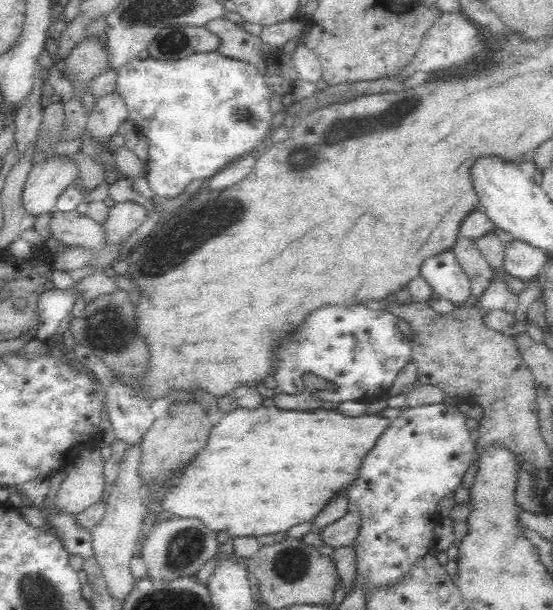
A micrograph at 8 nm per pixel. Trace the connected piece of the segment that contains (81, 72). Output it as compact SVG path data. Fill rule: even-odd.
M84 38L71 50L63 62L60 77L64 77L68 82L71 80L83 84L89 84L95 77L111 68L105 48L101 48L97 40Z

